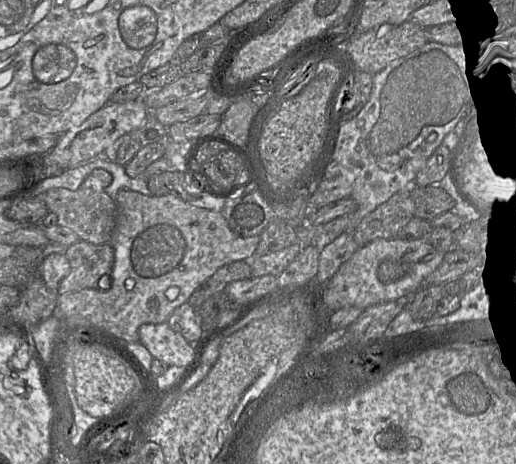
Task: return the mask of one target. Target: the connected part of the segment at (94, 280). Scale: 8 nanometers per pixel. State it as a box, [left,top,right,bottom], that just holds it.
[57,240,114,295]

